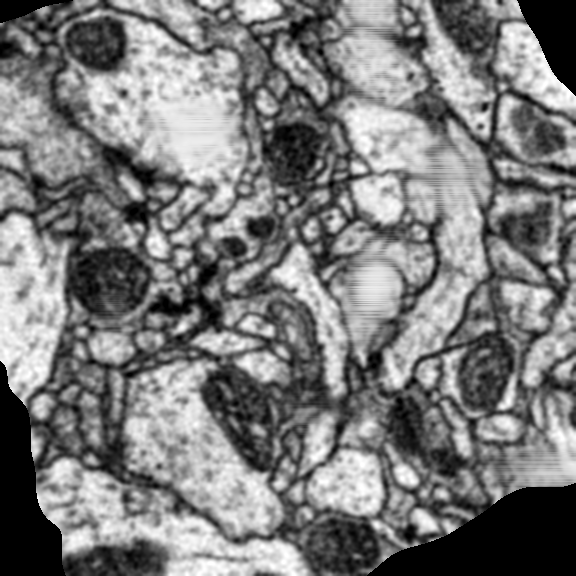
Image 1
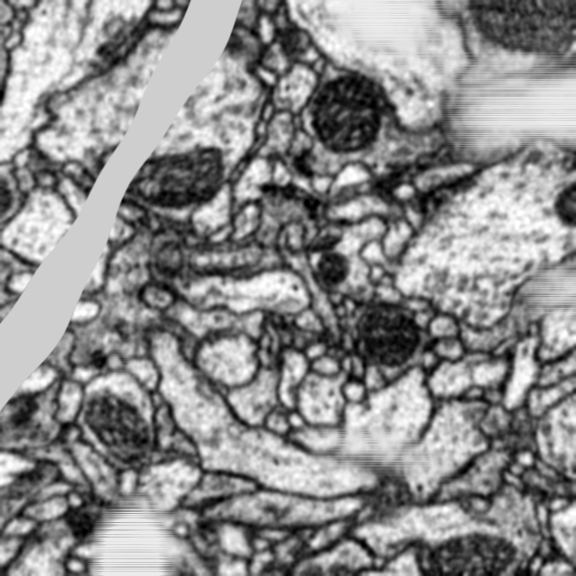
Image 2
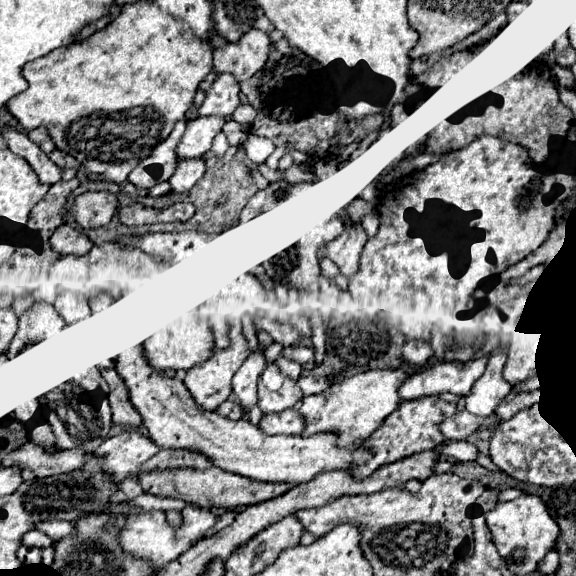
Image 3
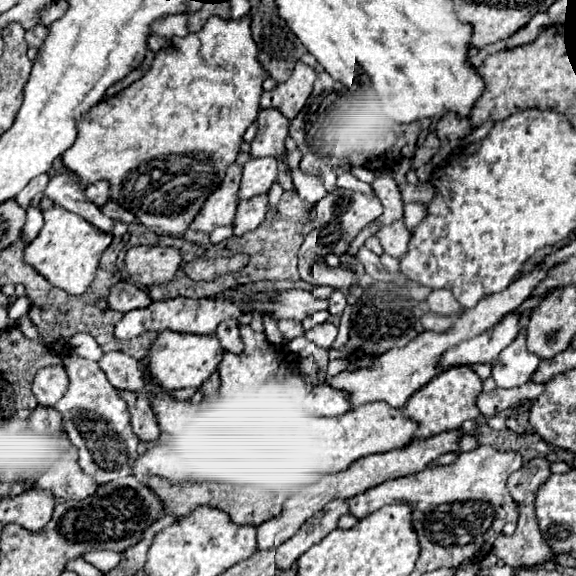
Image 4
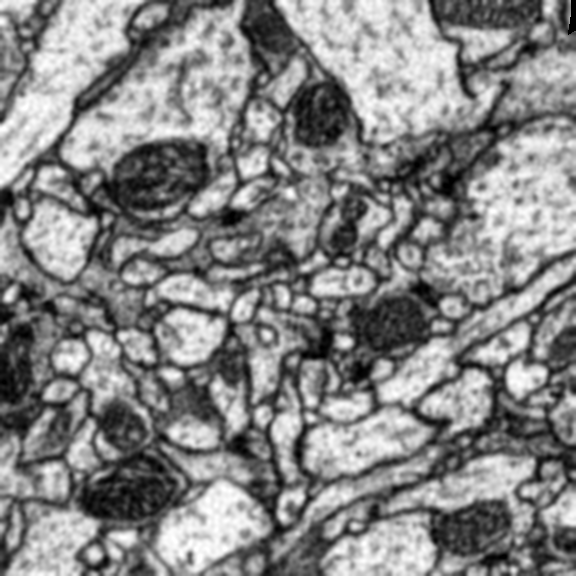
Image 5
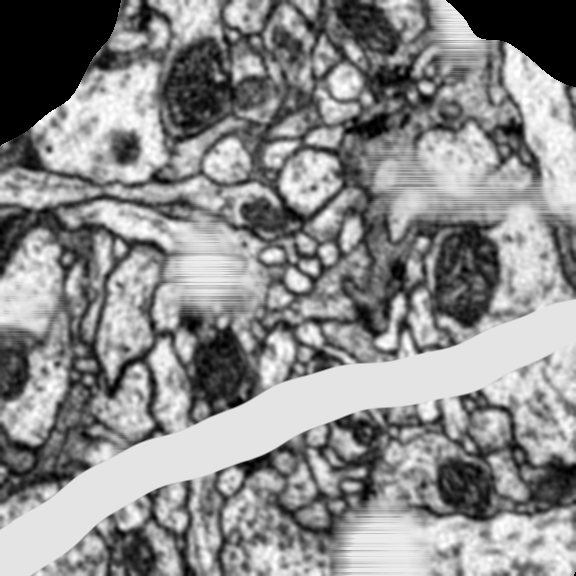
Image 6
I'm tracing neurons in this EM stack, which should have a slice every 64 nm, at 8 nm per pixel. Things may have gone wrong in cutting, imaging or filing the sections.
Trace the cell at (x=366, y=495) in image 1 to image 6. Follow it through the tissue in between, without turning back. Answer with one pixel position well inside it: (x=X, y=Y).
(x=454, y=164)

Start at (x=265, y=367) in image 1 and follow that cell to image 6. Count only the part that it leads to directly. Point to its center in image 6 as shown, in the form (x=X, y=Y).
(x=419, y=319)

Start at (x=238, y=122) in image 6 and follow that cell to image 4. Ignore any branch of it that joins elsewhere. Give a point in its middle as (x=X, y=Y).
(x=251, y=505)

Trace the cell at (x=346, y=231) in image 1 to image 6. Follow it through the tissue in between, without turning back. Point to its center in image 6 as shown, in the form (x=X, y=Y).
(x=133, y=222)

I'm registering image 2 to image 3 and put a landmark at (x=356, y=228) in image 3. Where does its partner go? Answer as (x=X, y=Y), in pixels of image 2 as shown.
(x=405, y=230)

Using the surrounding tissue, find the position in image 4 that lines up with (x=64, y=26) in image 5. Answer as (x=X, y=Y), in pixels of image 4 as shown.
(x=76, y=33)

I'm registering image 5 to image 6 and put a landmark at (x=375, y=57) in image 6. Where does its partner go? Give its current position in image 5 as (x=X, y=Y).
(x=41, y=333)

